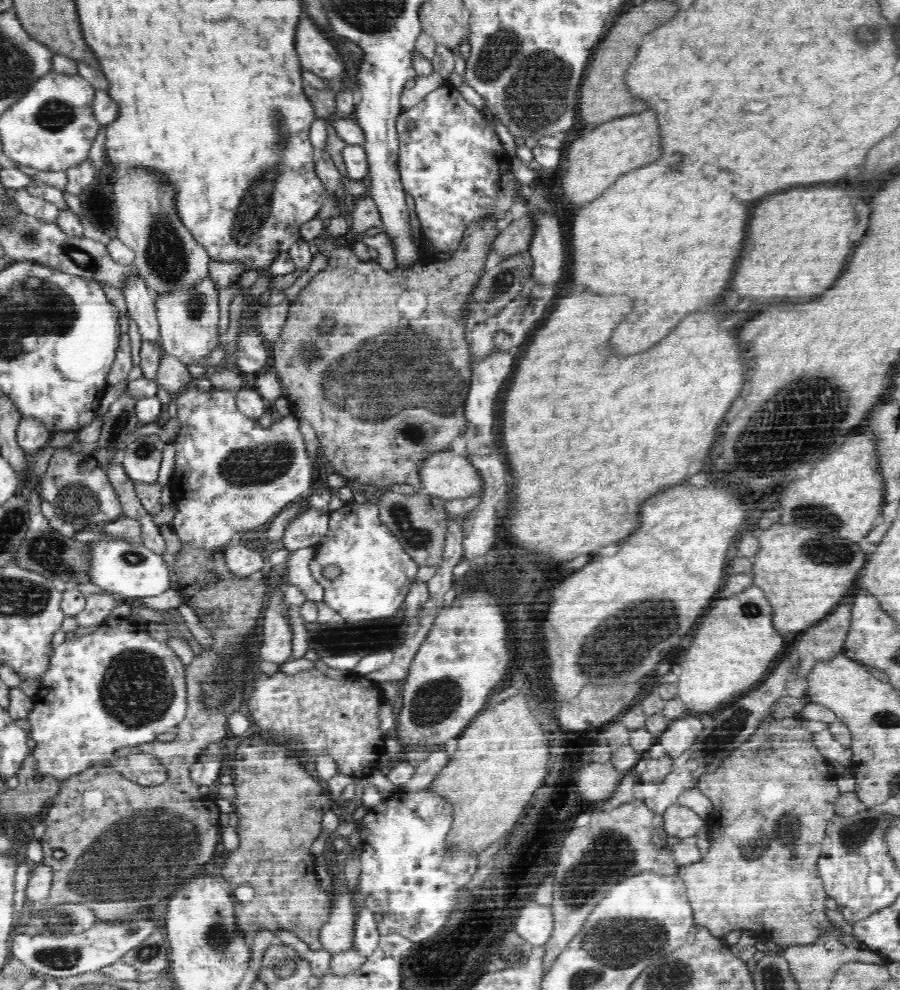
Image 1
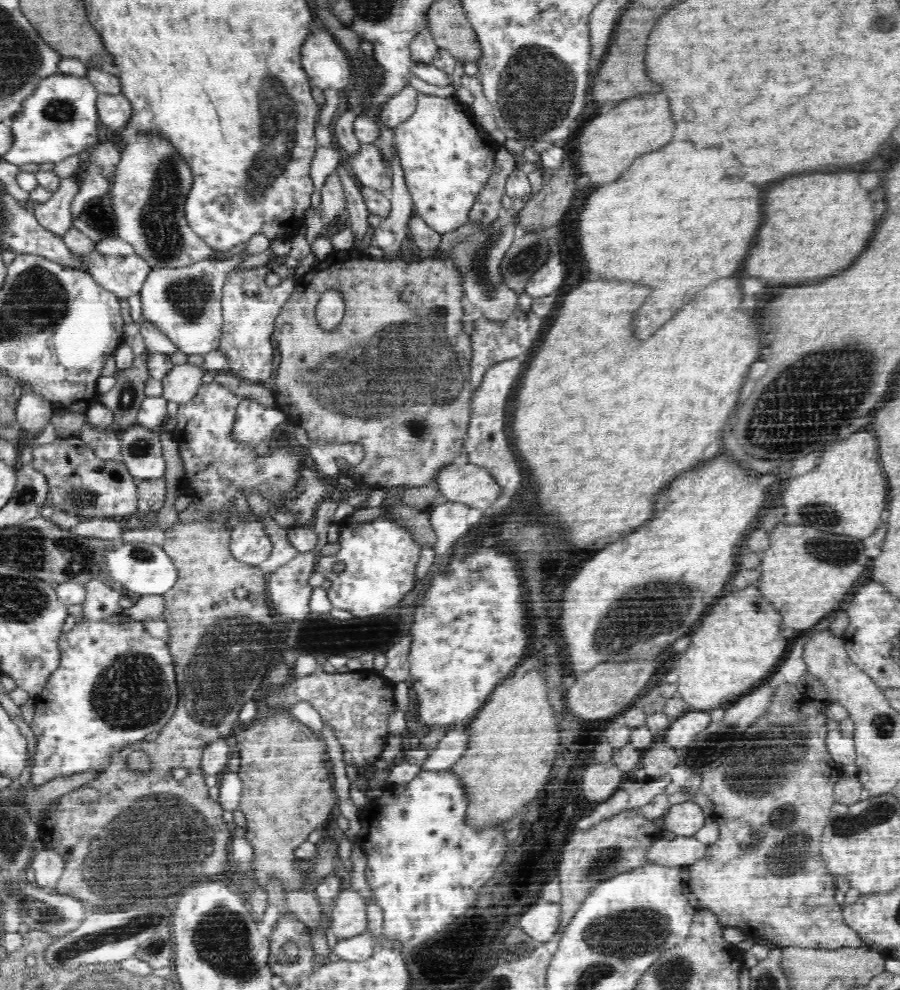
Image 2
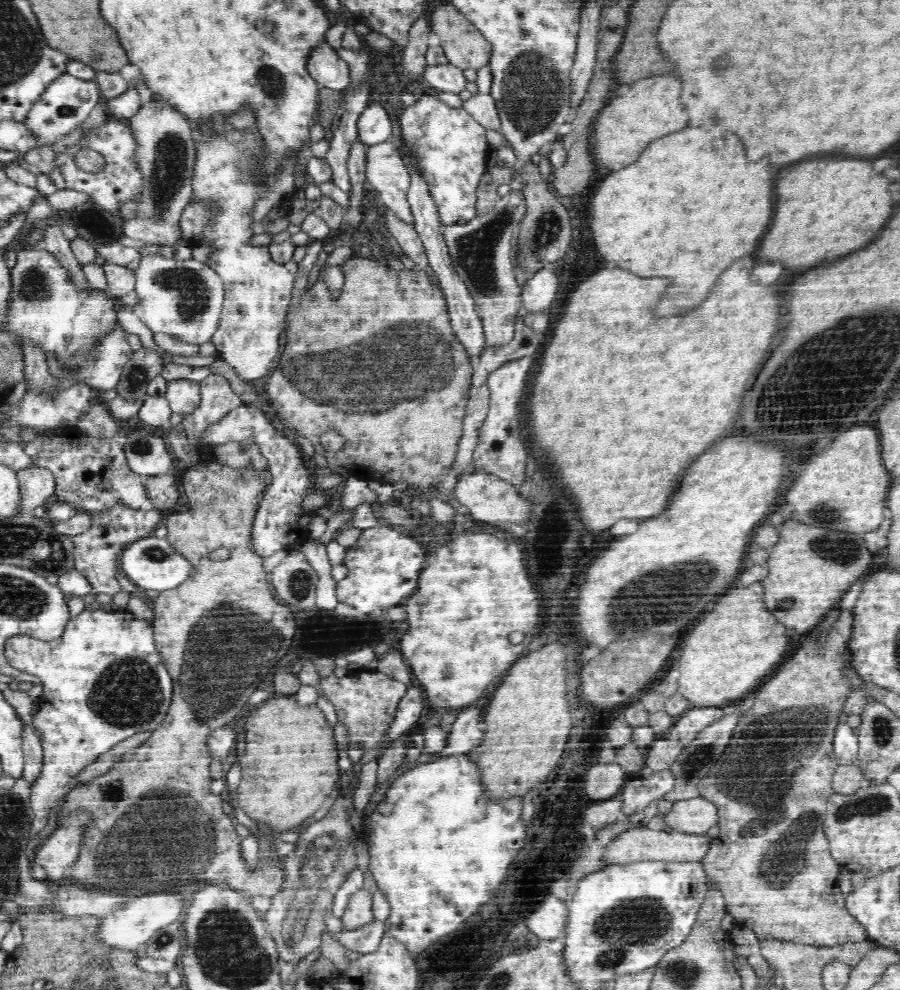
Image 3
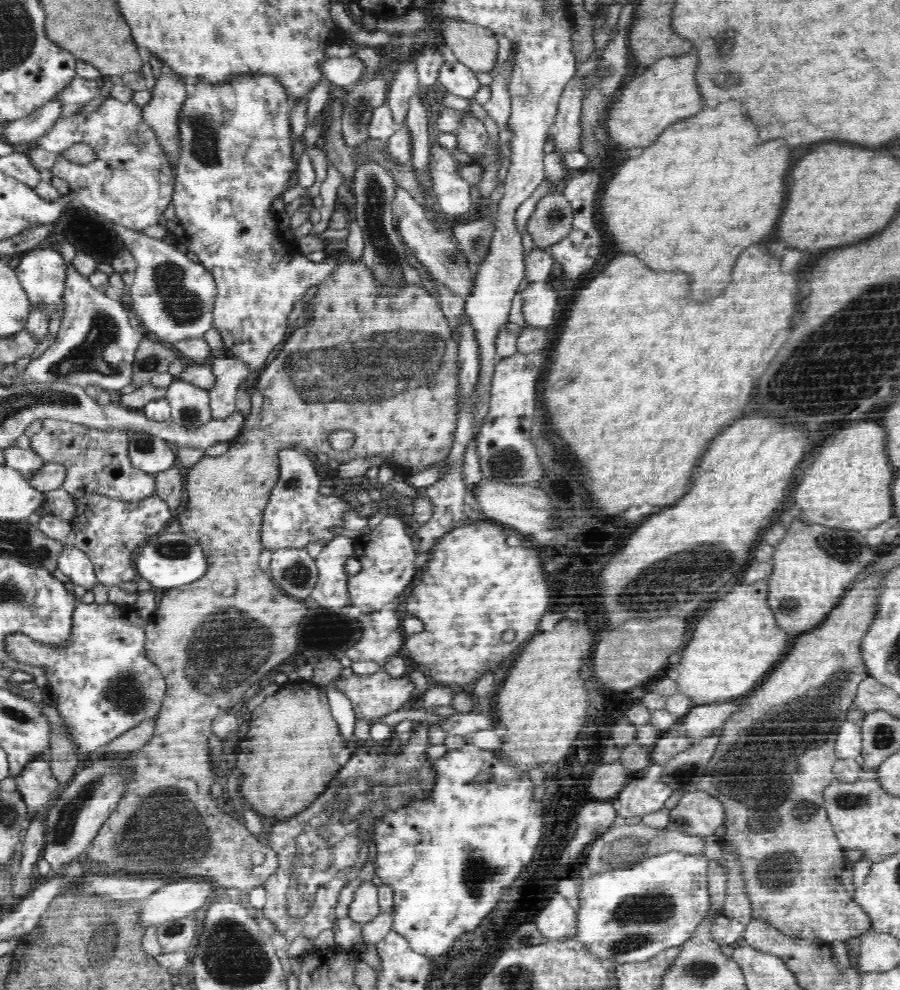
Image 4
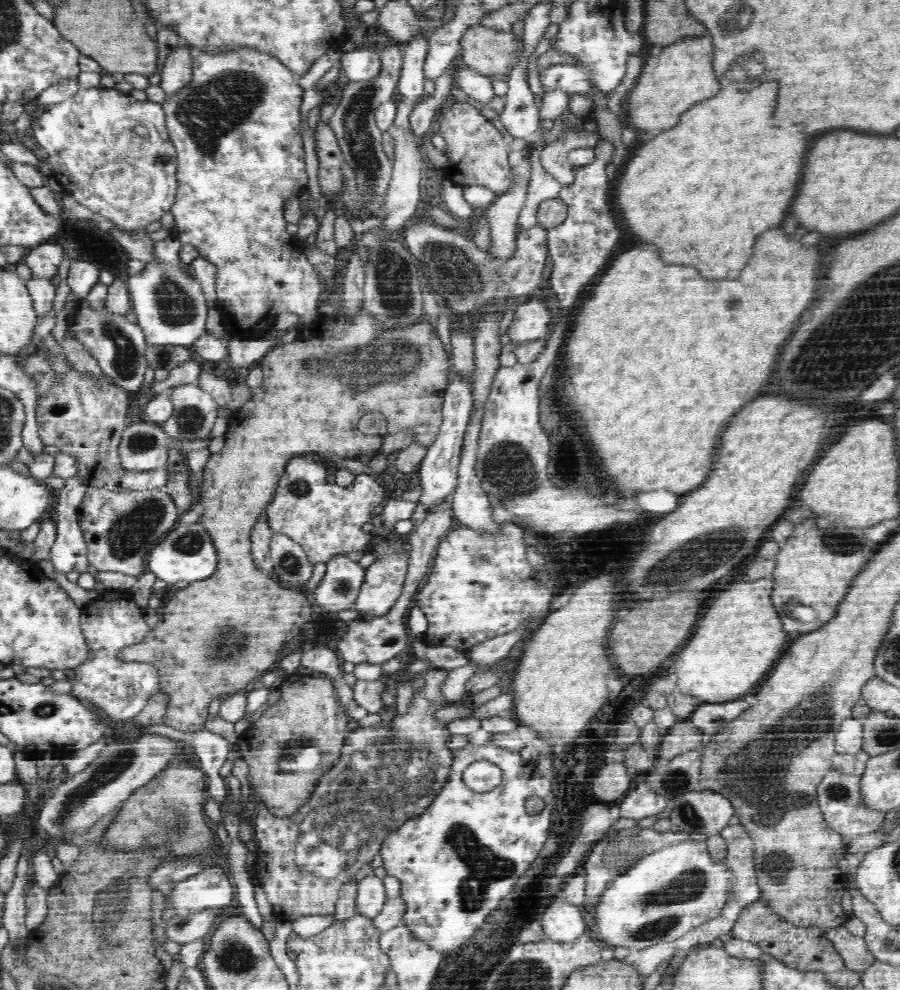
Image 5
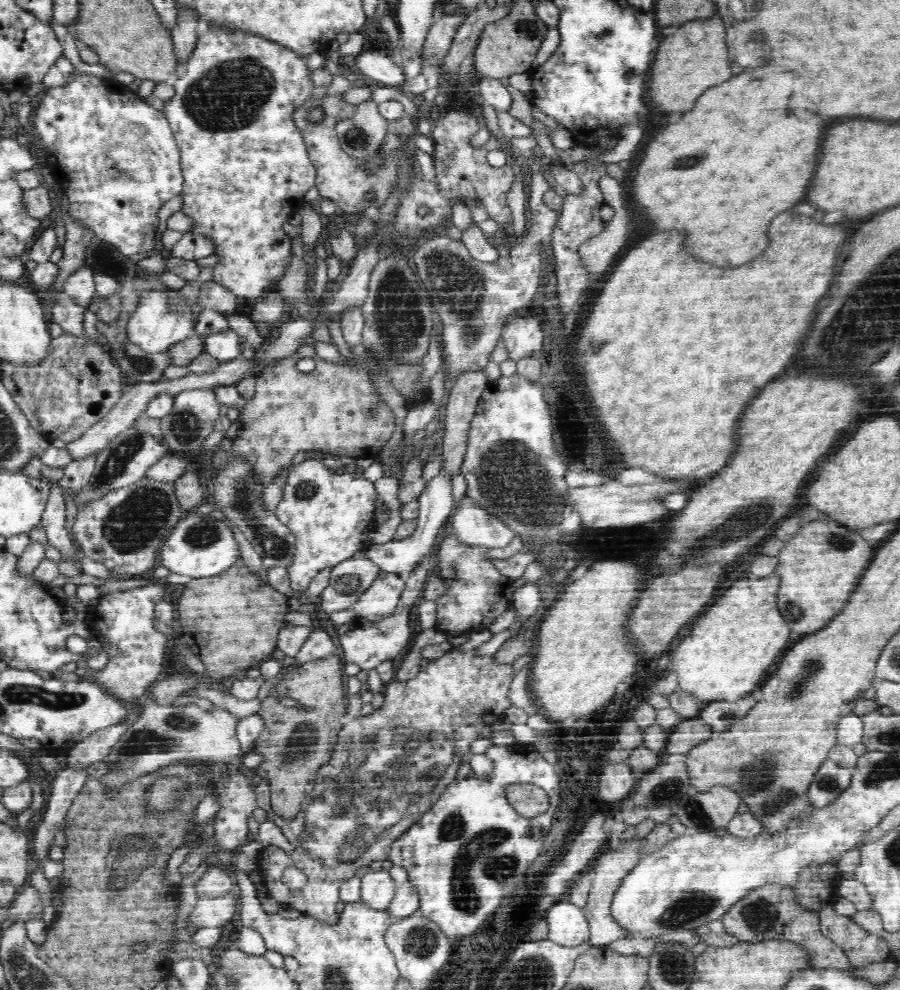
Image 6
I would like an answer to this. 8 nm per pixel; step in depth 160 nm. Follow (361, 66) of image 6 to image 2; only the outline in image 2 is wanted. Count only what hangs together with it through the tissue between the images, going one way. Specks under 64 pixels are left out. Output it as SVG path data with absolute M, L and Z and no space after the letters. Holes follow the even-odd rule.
M318 29L315 35L310 35L310 38L304 41L301 63L312 85L323 90L336 88L336 90L340 91L349 82L352 82L350 58L347 56L344 48L336 41L335 37L328 33L327 30Z

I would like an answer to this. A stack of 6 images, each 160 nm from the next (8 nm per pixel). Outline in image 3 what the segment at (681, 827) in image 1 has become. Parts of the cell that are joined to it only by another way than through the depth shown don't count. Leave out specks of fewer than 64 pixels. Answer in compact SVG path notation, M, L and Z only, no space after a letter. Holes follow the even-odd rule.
M701 795L696 798L680 800L664 814L665 824L674 831L686 834L705 834L718 822L716 805Z

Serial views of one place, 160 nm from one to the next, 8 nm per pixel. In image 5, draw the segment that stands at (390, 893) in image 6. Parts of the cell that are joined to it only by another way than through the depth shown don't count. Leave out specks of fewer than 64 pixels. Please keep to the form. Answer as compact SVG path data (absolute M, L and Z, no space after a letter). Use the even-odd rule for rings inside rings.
M373 875L359 880L358 884L356 912L367 915L368 918L375 918L387 901L383 880Z

